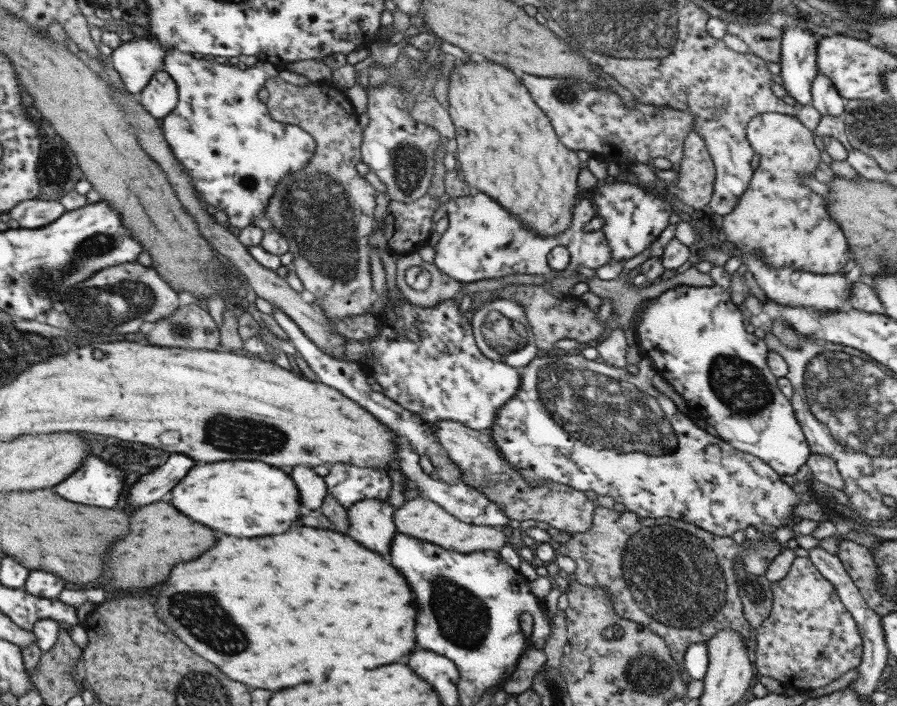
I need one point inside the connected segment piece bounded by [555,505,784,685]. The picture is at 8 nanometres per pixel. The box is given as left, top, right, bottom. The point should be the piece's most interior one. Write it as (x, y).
(679, 581)

